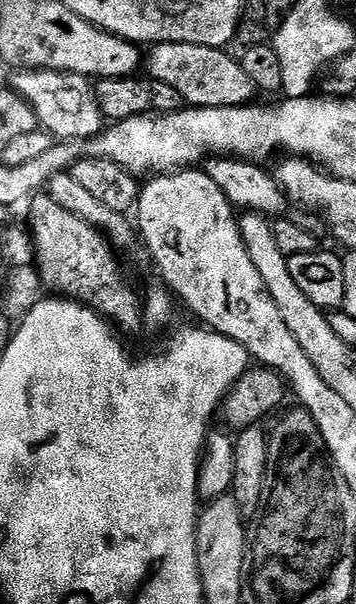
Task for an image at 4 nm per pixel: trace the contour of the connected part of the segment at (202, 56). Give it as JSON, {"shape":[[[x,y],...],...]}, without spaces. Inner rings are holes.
{"shape":[[[162,41],[154,44],[149,55],[147,53],[147,65],[149,61],[148,76],[159,79],[159,83],[167,83],[167,87],[175,87],[179,91],[182,102],[186,106],[195,108],[235,108],[245,107],[250,104],[253,96],[258,96],[258,89],[251,79],[247,79],[247,71],[243,71],[240,60],[236,56],[232,57],[225,49],[215,47],[203,47],[195,43],[167,43]]]}

